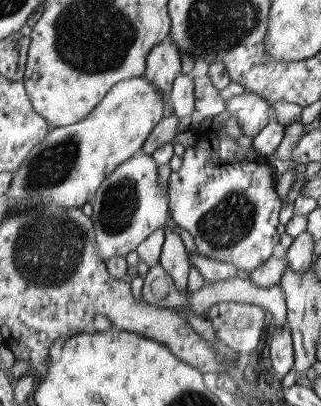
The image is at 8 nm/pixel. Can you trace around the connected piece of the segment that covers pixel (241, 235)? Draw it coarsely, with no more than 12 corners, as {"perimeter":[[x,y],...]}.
{"perimeter":[[200,131],[168,179],[199,254],[251,272],[279,249],[267,157]]}

